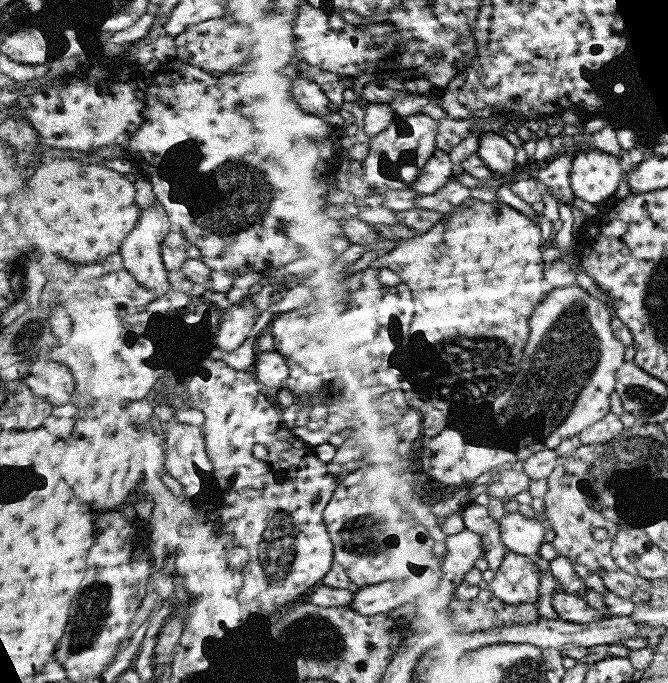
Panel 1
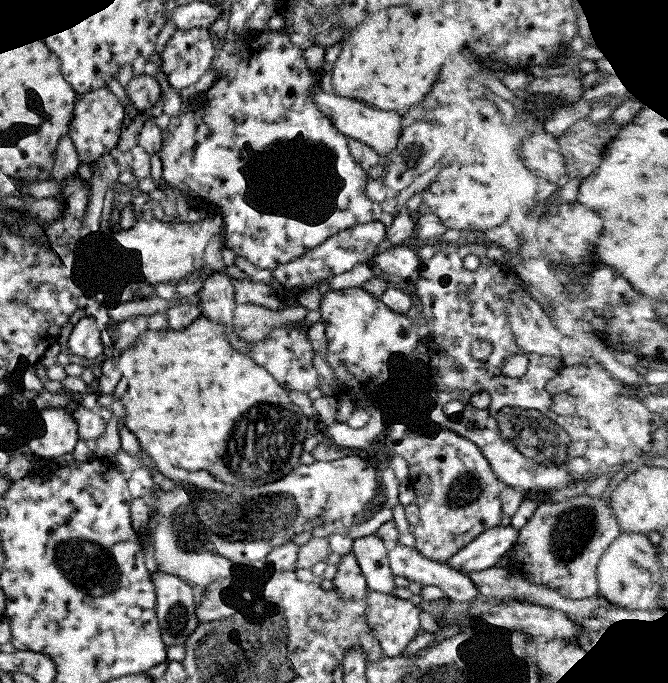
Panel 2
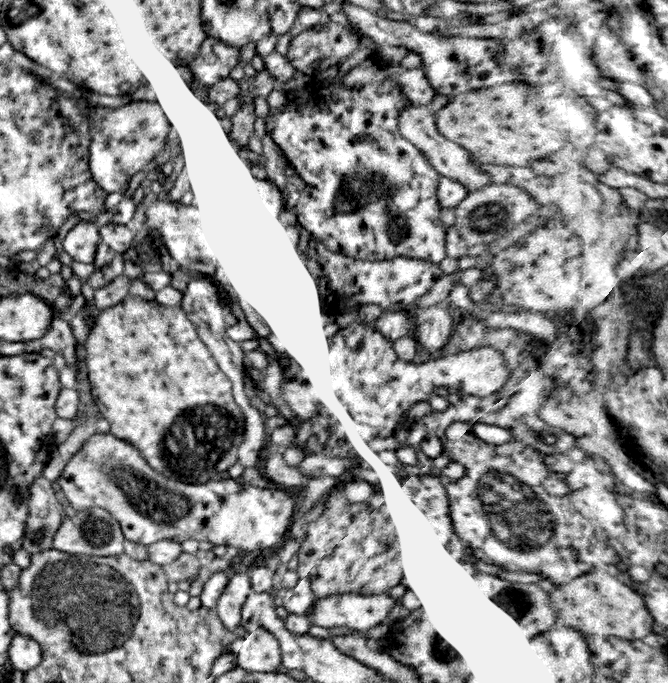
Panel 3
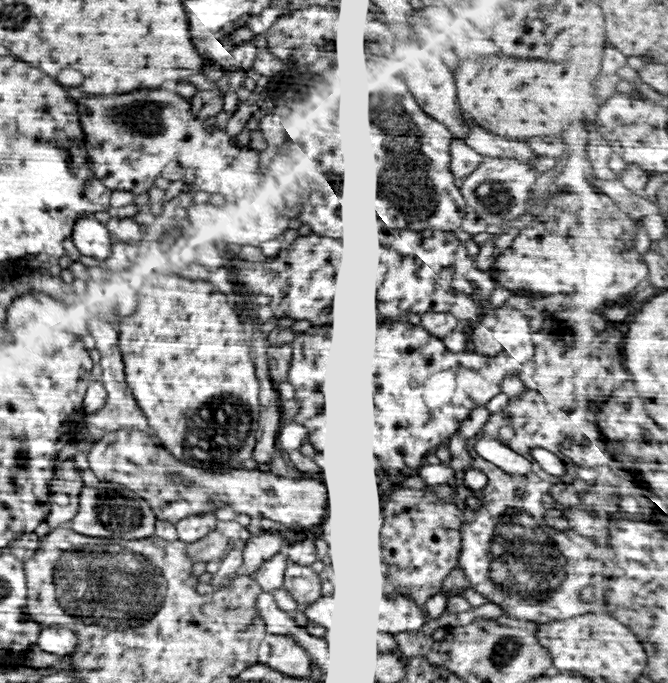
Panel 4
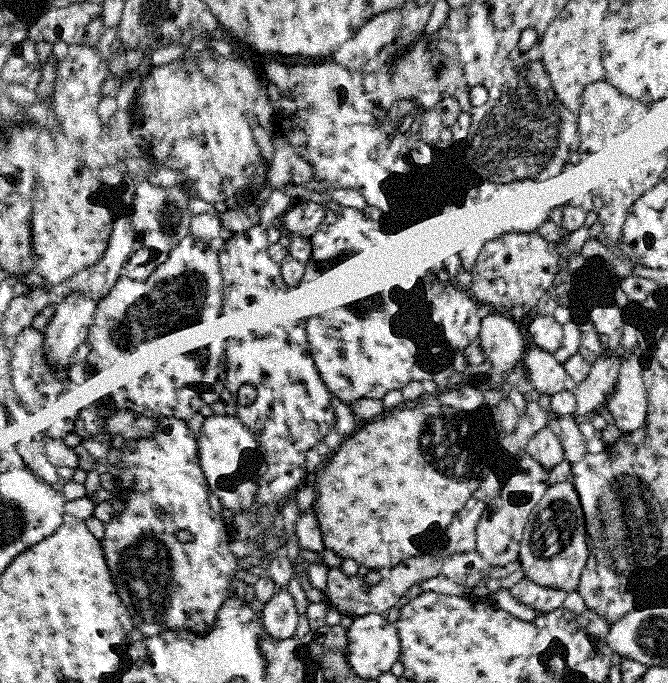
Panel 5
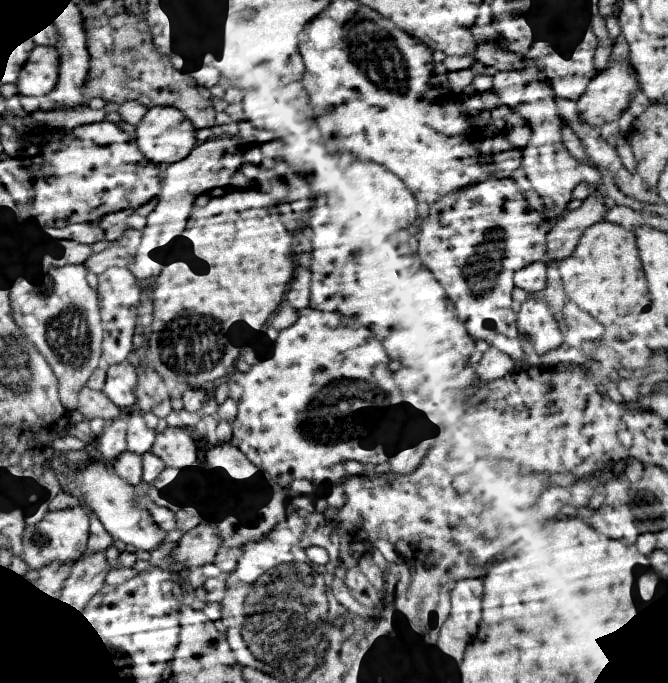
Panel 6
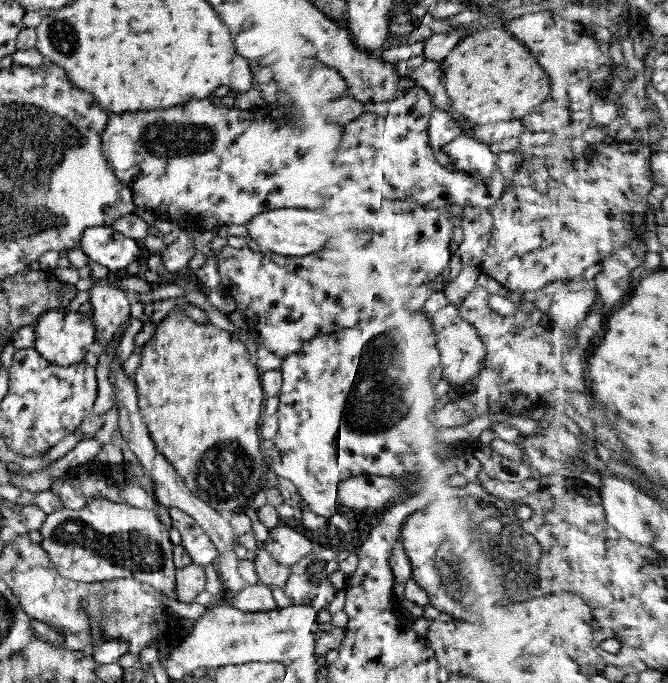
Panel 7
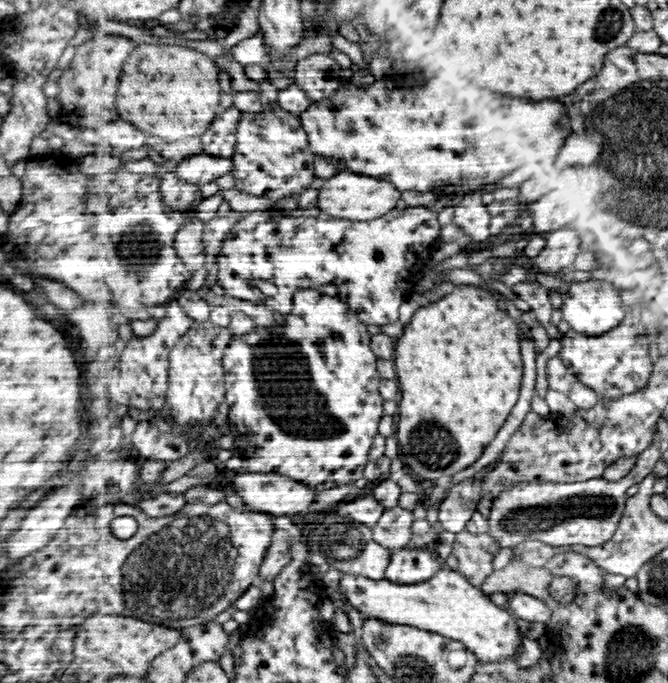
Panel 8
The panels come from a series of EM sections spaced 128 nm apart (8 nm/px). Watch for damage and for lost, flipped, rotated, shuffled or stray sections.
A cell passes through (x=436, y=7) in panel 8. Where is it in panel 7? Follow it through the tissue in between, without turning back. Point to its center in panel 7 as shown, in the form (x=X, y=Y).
(x=255, y=42)

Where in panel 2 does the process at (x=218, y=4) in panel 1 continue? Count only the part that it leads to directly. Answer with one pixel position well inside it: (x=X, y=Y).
(x=196, y=14)

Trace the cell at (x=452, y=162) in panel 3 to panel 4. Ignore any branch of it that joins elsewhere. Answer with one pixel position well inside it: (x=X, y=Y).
(x=431, y=85)

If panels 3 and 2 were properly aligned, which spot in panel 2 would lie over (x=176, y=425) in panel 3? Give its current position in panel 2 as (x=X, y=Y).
(x=236, y=440)

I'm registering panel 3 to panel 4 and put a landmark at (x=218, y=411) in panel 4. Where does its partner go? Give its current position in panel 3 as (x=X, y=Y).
(x=196, y=429)

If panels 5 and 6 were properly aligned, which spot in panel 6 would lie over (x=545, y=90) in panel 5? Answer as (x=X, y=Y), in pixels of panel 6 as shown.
(x=289, y=669)

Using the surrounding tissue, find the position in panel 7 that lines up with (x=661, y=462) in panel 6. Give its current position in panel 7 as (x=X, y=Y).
(x=663, y=179)

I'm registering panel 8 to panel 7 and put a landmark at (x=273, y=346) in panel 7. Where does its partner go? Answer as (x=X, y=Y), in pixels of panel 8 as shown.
(x=385, y=312)

